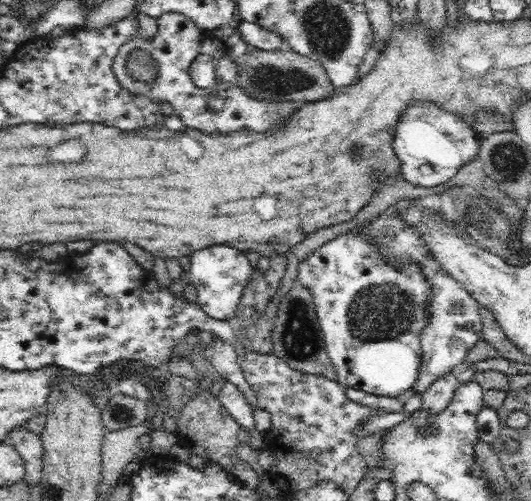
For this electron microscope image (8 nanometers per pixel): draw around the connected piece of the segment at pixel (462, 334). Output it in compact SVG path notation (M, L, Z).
M439 269L434 275L429 275L429 283L430 321L420 336L421 365L417 381L411 389L418 391L421 396L435 379L445 372L449 373L455 365L466 362L463 360L466 359L467 351L481 339L483 325L479 302L451 274Z

